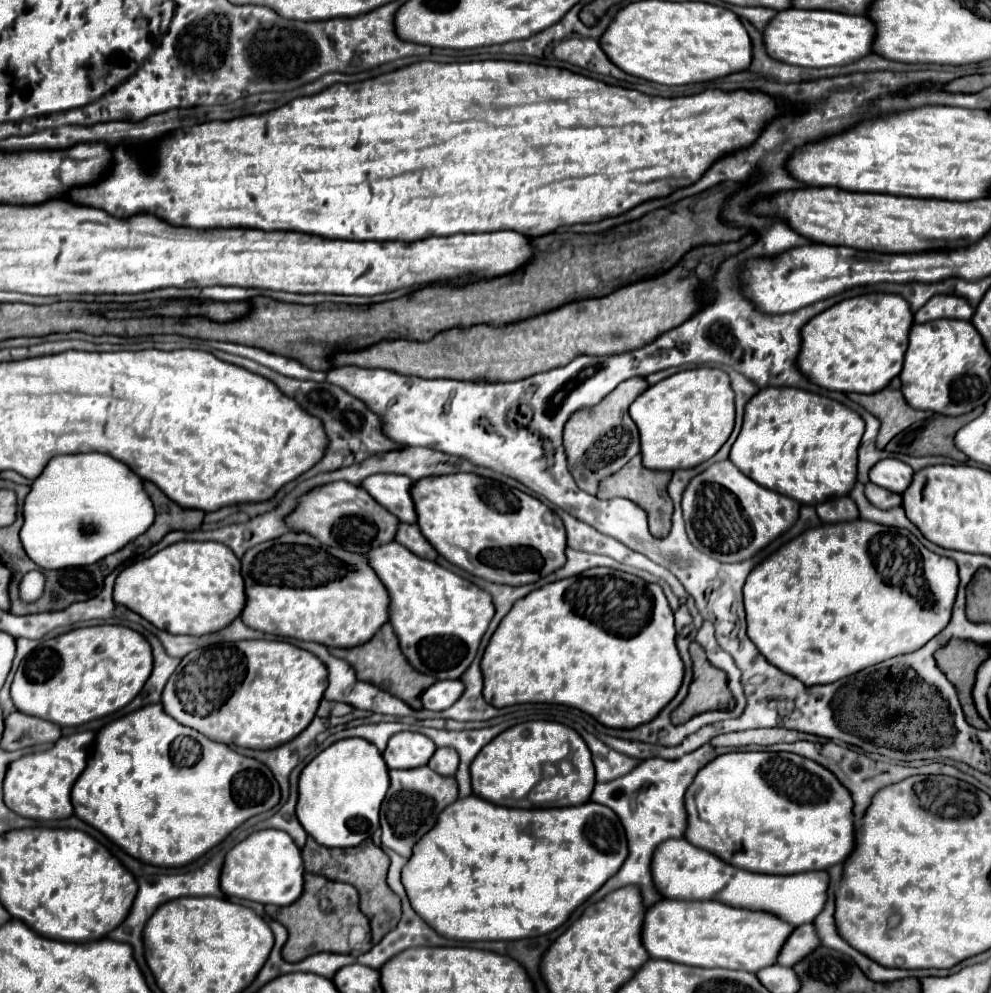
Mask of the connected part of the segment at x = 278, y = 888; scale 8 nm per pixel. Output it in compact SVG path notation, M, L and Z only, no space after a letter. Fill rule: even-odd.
M263 829L253 831L247 839L237 843L223 861L221 867L221 891L227 897L249 899L257 903L273 903L273 905L291 905L303 891L303 859L301 851L287 837L287 833L279 829Z

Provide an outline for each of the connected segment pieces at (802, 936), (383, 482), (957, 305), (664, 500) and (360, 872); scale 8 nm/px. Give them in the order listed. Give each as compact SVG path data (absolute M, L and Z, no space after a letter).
M811 923L795 927L795 931L787 937L785 945L781 947L781 951L777 955L777 965L783 965L783 967L795 965L795 961L799 961L799 957L805 957L807 953L811 953L811 949L815 949L815 945L819 945L819 941L815 941L815 929L811 929Z
M375 475L363 481L363 489L375 497L389 513L399 517L403 523L415 525L417 523L417 513L411 497L411 487L413 479L405 475Z
M935 295L917 313L915 323L927 323L935 319L965 319L971 321L975 309L965 297L957 295Z
M635 455L623 469L613 473L611 477L605 477L599 483L597 497L599 499L611 499L611 497L625 497L635 501L639 507L645 509L649 515L649 529L655 537L665 537L671 529L671 513L673 513L673 501L667 493L667 483L671 481L671 471L651 471L643 467L641 455Z
M365 839L359 845L359 853L351 853L351 861L355 861L355 865L351 865L351 869L347 869L347 873L343 873L343 877L347 877L347 883L355 881L355 889L359 891L359 897L361 897L361 911L371 921L373 943L379 943L383 939L383 935L389 933L391 929L395 929L395 925L401 919L401 899L389 889L389 885L385 881L387 869L389 869L389 857L371 839Z

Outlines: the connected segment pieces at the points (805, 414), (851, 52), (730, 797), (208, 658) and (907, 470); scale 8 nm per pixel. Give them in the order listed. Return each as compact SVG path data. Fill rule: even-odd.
M765 387L745 405L743 427L733 443L729 459L759 485L793 497L803 505L819 505L819 501L827 501L827 497L841 497L853 489L857 447L863 431L865 421L839 401L797 387Z
M779 11L763 31L763 43L769 57L799 67L847 65L871 53L875 27L865 15L845 15L834 11Z
M725 753L709 761L685 791L685 839L755 873L825 871L843 863L855 847L851 809L847 789L811 759L793 753Z
M235 641L195 649L185 655L163 689L161 705L179 723L197 729L211 741L273 749L297 737L311 723L323 699L323 689L327 689L327 669L323 669L323 663L313 653L285 641Z
M883 459L871 467L869 479L879 487L903 493L913 479L913 469L899 459Z

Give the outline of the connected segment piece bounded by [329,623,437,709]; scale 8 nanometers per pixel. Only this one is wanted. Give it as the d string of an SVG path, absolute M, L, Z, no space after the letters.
M389 623L383 625L381 631L371 641L367 641L365 645L351 647L351 649L329 649L329 653L347 661L355 669L355 673L361 681L367 681L365 677L393 677L393 683L391 683L391 679L385 679L385 681L373 681L373 685L379 685L381 689L387 689L389 693L395 693L395 697L407 701L407 705L411 705L413 709L423 707L421 699L419 699L423 689L429 689L437 681L435 677L429 677L425 673L419 673L419 671L411 669L411 665L407 663L407 659L401 653L399 639L397 639L397 635L395 635L395 631Z

